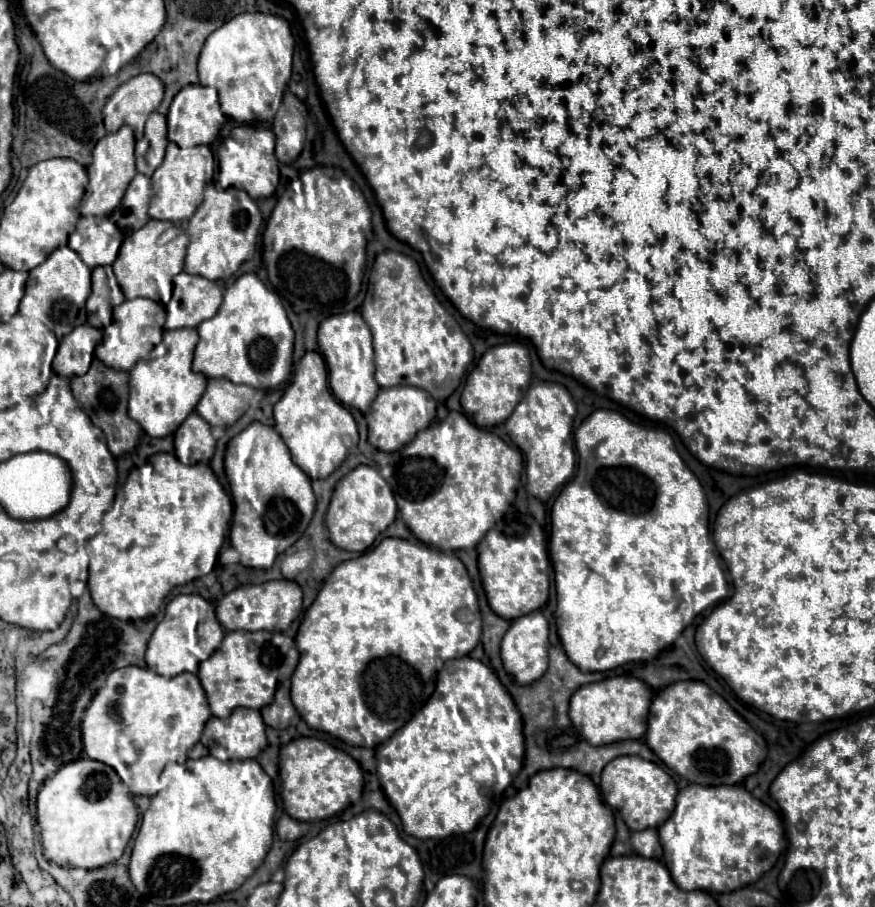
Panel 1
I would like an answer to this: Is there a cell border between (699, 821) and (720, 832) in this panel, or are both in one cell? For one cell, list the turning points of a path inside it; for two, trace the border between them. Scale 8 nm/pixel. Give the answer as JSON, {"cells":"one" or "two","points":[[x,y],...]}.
{"cells":"one","points":[[709,828]]}

